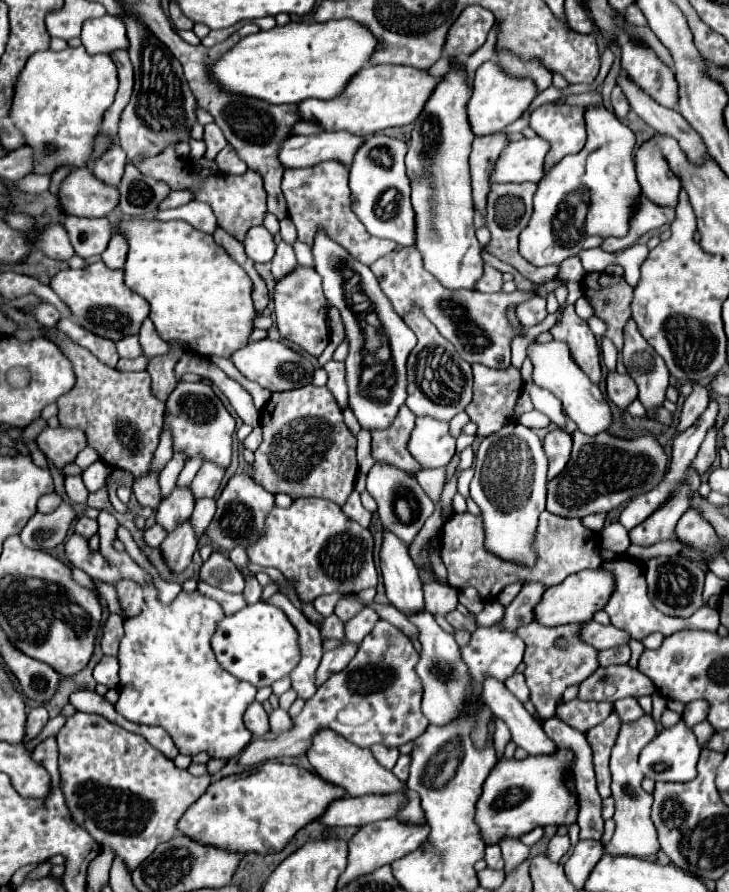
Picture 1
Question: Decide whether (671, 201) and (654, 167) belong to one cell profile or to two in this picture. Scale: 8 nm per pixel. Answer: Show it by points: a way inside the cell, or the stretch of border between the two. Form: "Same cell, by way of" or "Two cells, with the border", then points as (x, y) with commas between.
Same cell, by way of (665, 189)

